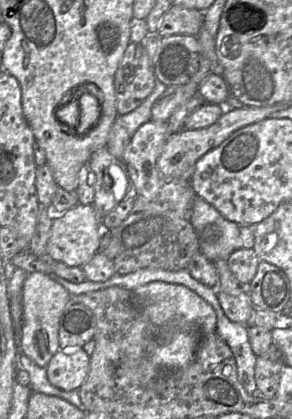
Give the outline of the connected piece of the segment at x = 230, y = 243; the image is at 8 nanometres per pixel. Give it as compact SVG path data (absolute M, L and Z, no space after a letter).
M221 216L211 219L208 224L216 224L220 230L220 236L213 242L204 242L201 239L200 252L208 260L213 263L217 260L228 260L232 252L243 248L240 225Z

